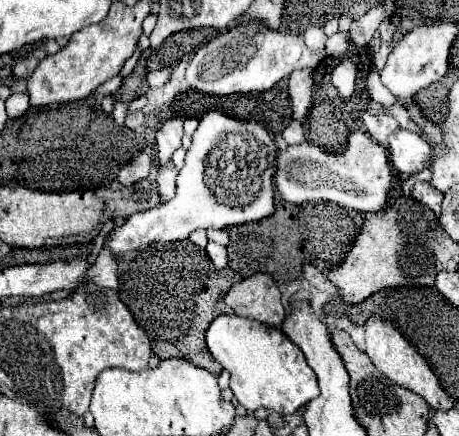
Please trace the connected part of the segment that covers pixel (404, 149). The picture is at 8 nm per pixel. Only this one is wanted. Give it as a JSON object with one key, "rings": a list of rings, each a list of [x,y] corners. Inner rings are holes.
{"rings":[[[397,129],[387,137],[391,163],[401,173],[419,173],[429,165],[431,149],[429,145],[413,131]]]}

